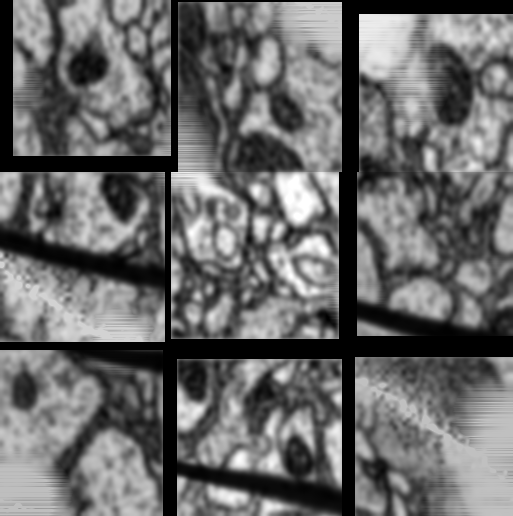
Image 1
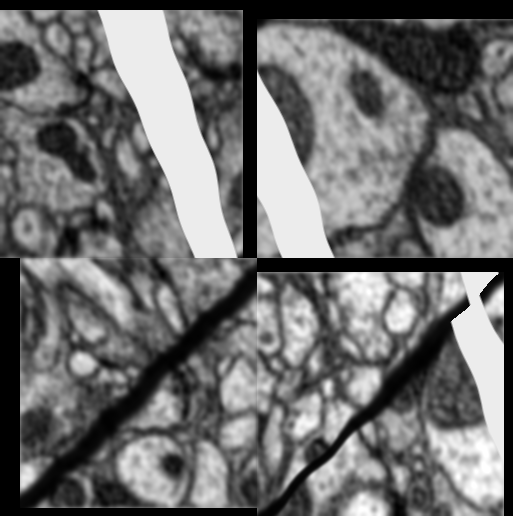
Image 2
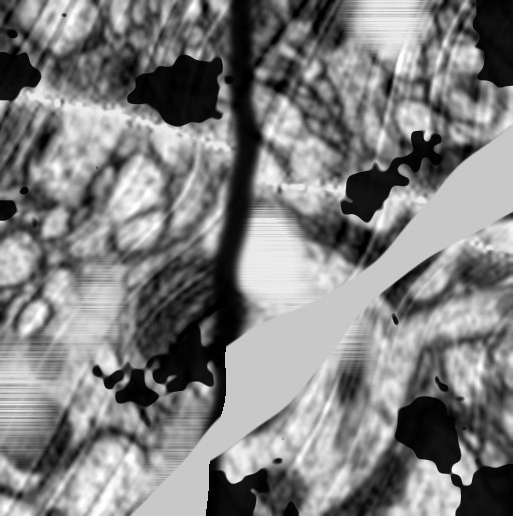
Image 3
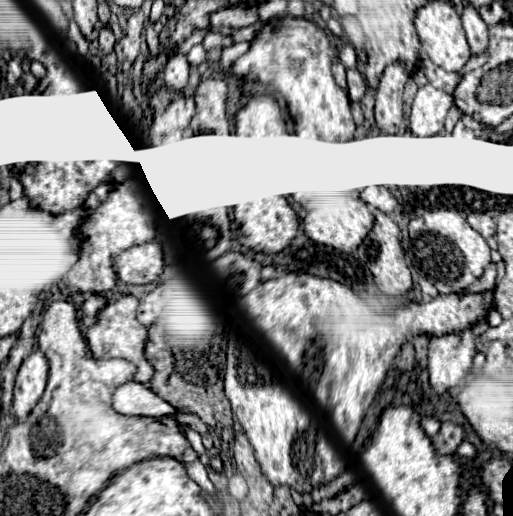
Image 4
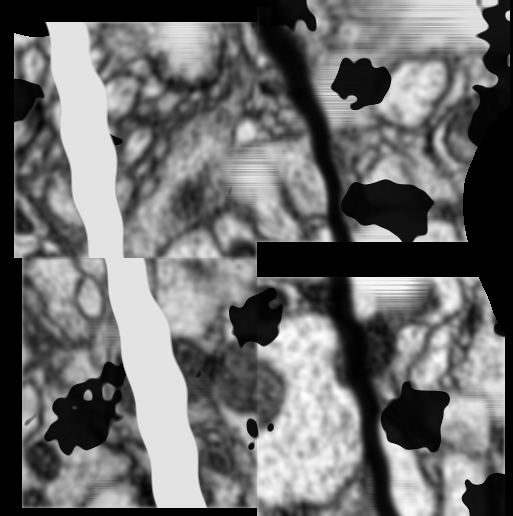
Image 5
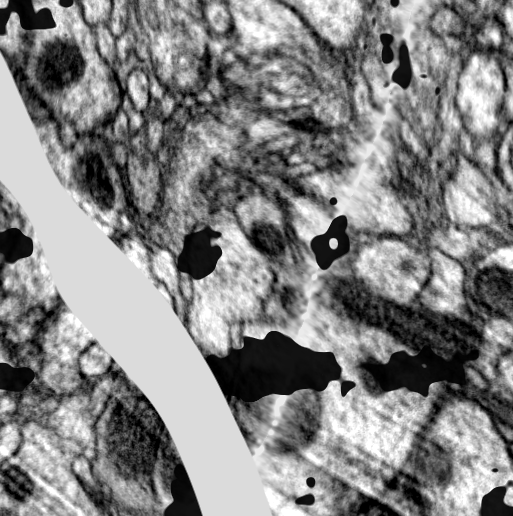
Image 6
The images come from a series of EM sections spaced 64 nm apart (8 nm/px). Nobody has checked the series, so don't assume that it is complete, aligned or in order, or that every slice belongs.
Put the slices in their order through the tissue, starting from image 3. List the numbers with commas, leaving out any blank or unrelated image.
3, 4, 1, 6, 5, 2

